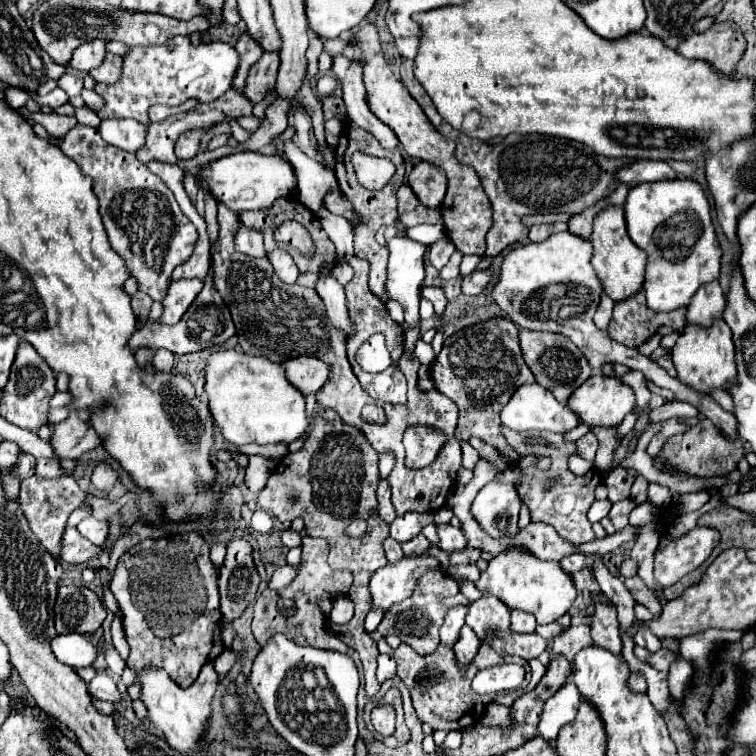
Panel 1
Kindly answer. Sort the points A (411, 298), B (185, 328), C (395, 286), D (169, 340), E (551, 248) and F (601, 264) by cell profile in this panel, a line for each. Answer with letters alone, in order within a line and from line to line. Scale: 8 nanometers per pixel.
A C
B D
E
F

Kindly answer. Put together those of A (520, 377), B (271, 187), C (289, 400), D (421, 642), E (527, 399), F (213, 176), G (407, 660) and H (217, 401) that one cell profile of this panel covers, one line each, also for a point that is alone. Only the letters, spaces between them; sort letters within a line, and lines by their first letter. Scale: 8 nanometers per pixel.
A
B F
C H
D
E
G

